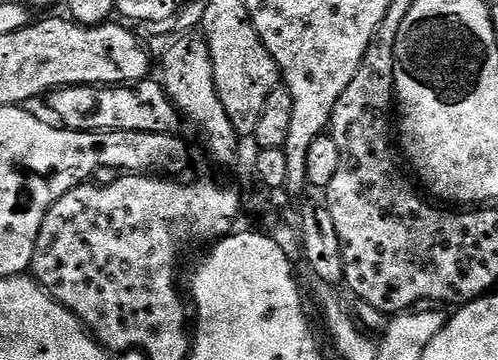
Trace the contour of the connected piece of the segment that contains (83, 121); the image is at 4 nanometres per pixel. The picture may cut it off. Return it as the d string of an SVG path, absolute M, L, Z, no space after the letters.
M147 79L128 85L67 85L49 94L50 109L67 129L96 131L140 131L177 134L184 118L165 88L157 80Z

